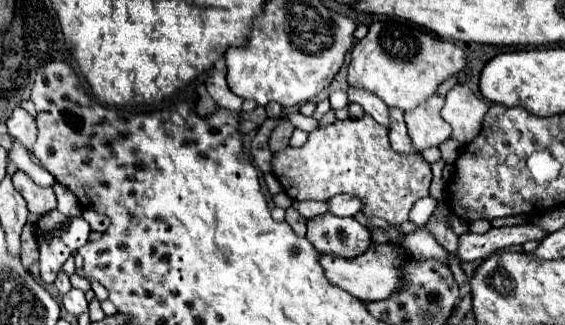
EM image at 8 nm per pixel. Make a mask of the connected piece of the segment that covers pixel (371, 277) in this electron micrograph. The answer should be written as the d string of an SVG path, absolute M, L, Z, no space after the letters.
M378 243L378 245L372 245L360 257L340 259L340 257L332 257L332 255L322 255L320 263L322 263L326 277L332 285L346 289L352 297L356 297L364 303L382 301L382 299L390 297L392 293L398 293L404 287L404 277L406 277L404 263L406 263L406 259L402 259L396 249L398 247L392 243Z

